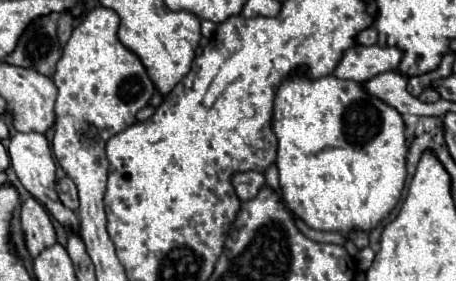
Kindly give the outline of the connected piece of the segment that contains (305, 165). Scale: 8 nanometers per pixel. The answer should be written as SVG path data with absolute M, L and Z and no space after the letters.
M307 67L293 71L277 89L273 131L279 139L277 167L281 197L309 227L321 231L369 231L379 225L401 197L407 177L405 123L397 109L369 95L363 83L343 81L335 75L311 79Z

